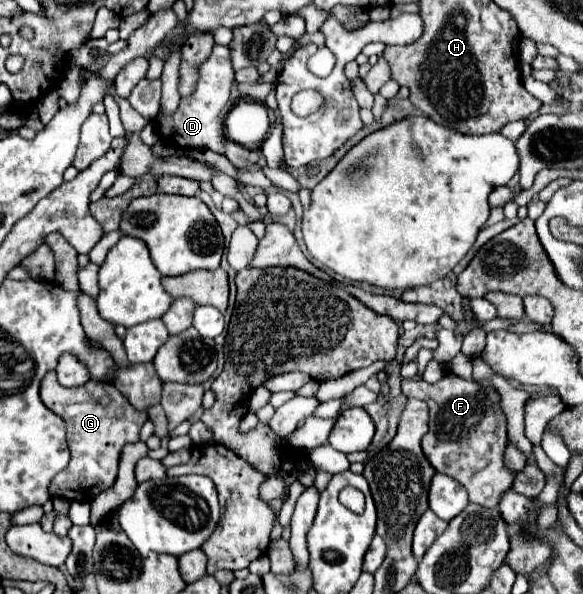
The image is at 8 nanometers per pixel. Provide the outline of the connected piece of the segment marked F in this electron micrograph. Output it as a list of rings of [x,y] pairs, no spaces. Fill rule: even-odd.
[[[447,373],[435,385],[429,385],[425,381],[407,379],[401,383],[401,389],[403,389],[403,395],[423,399],[429,405],[429,411],[431,411],[429,431],[425,433],[425,437],[421,441],[423,453],[429,459],[429,463],[439,473],[445,473],[445,475],[457,479],[467,489],[471,503],[477,503],[483,507],[497,507],[501,493],[507,491],[513,483],[513,473],[509,469],[505,469],[505,465],[503,465],[503,449],[507,443],[507,427],[505,427],[507,423],[505,423],[505,415],[501,413],[501,407],[499,407],[499,395],[495,391],[483,391],[477,383],[465,381],[453,373]]]

